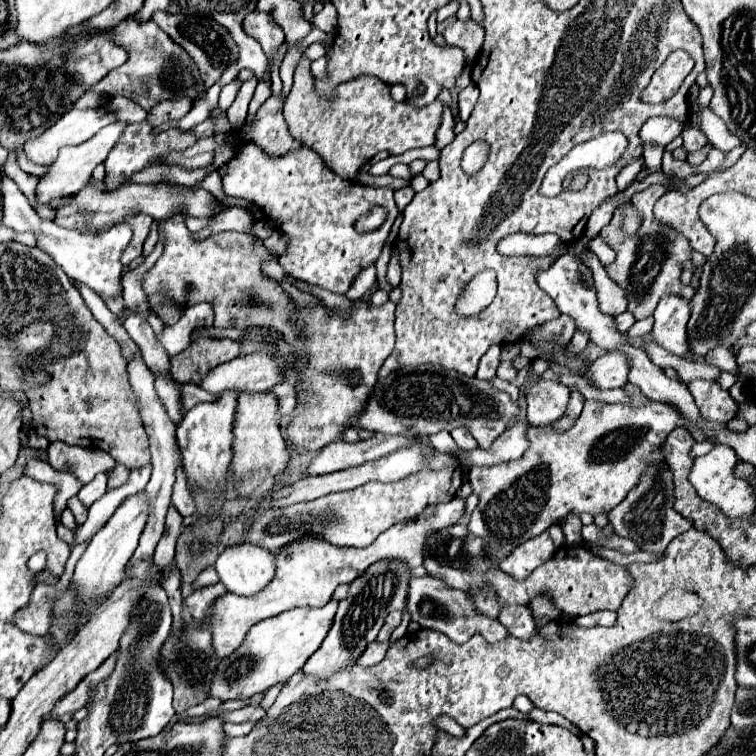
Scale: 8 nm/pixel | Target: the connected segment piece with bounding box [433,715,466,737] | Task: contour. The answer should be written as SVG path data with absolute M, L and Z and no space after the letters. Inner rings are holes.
M443 715L437 718L433 723L435 726L440 729L450 733L453 736L461 737L465 734L466 730L460 726L459 724L455 723L454 719Z

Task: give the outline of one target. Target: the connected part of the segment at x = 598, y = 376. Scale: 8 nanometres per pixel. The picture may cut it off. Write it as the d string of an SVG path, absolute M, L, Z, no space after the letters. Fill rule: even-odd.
M607 351L589 369L589 377L597 389L623 387L627 383L627 357L621 351Z

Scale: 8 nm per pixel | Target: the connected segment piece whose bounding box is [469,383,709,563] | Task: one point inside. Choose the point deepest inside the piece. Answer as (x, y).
(590, 468)

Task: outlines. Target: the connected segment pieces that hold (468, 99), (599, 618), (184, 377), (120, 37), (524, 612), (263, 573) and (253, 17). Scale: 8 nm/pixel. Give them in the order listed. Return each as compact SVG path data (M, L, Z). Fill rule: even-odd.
M469 85L465 87L461 93L459 93L459 119L461 121L467 121L475 103L477 103L477 97L479 97L479 89L475 85Z
M597 611L597 613L585 615L585 617L577 617L573 623L579 627L597 627L597 625L611 627L611 625L615 625L615 619L617 619L617 613L613 613L613 611Z
M203 337L179 355L171 357L171 375L173 379L179 379L179 383L199 385L199 379L203 379L207 371L213 371L217 365L239 357L239 353L239 341Z
M131 17L123 19L117 27L111 29L115 35L115 41L121 43L129 51L129 61L111 73L107 73L105 79L99 81L99 85L93 87L93 91L105 93L105 95L129 95L131 91L137 91L135 103L139 103L143 109L151 111L155 103L159 101L171 101L179 97L189 97L191 101L199 97L199 93L205 91L205 83L199 75L199 69L195 67L193 59L187 55L183 47L173 43L165 31L161 31L153 21L147 23L137 23ZM145 85L145 93L139 93L139 89Z
M511 605L505 607L499 615L499 621L507 627L507 631L513 637L519 639L531 639L531 635L535 635L535 621L531 615L531 609L523 607L523 605Z
M253 543L227 547L215 561L217 575L229 593L255 595L275 575L275 557L271 551Z
M255 11L255 13L251 13L251 15L247 15L243 19L243 31L261 43L261 47L263 47L268 59L266 76L270 79L274 59L279 53L279 47L285 41L283 29L273 21L271 15Z

